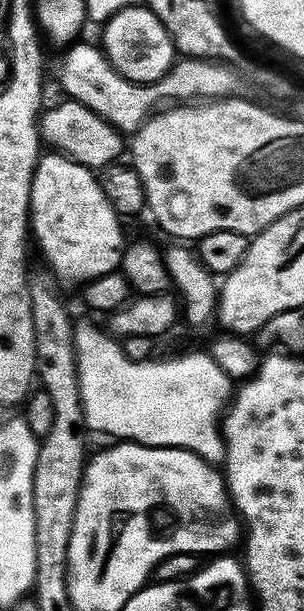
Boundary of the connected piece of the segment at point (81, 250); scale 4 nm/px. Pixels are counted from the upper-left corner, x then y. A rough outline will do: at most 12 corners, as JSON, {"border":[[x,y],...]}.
{"border":[[40,158],[31,233],[61,281],[121,268],[127,238],[98,174]]}

